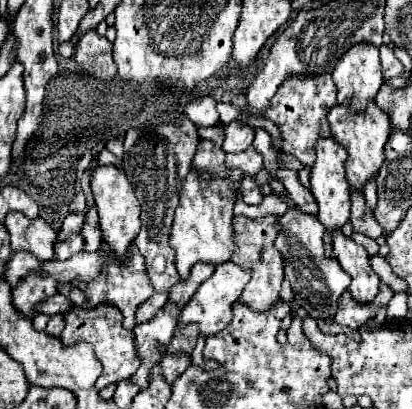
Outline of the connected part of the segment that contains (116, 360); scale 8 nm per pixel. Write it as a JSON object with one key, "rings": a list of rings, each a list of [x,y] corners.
{"rings":[[[100,304],[96,308],[74,306],[70,312],[64,314],[64,320],[66,320],[66,328],[60,336],[62,344],[74,346],[78,340],[84,340],[84,342],[92,344],[96,358],[102,362],[104,370],[102,370],[102,376],[96,382],[98,392],[102,388],[106,388],[108,384],[116,384],[120,380],[130,378],[138,370],[140,360],[138,360],[136,350],[134,350],[134,334],[122,326],[122,314],[118,312],[118,308],[112,308],[108,304]]]}

